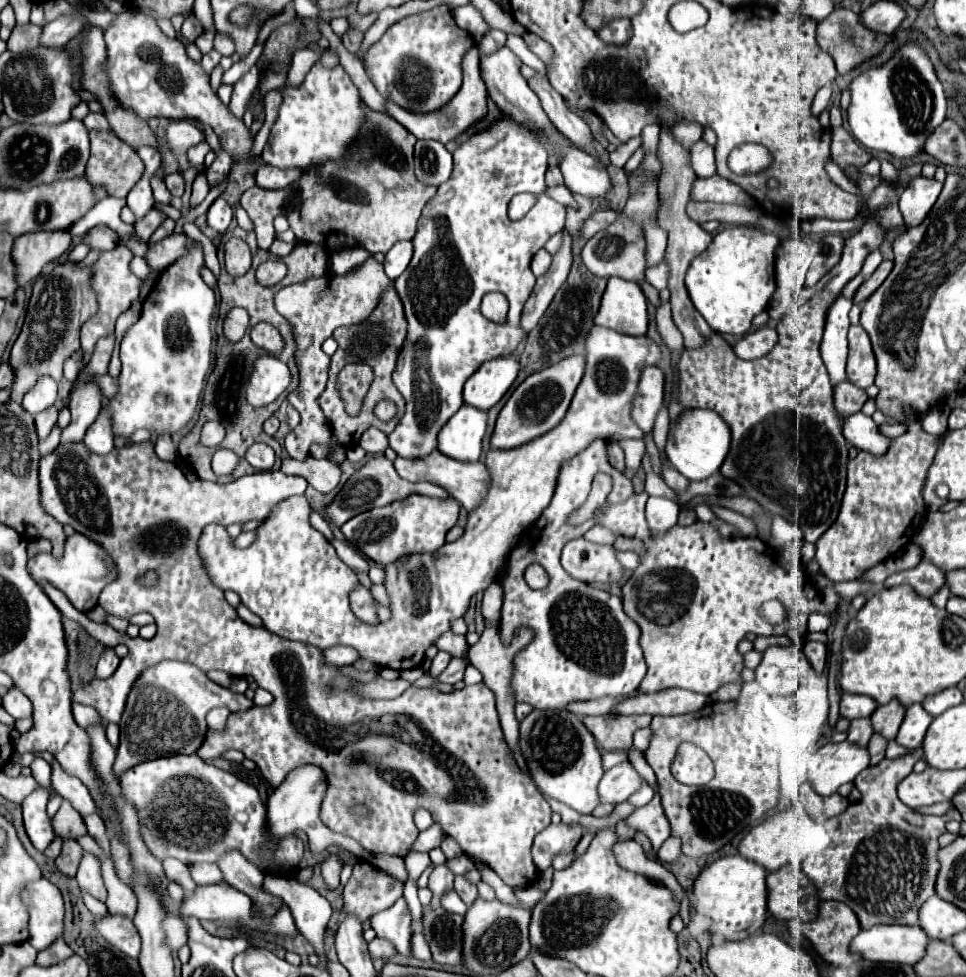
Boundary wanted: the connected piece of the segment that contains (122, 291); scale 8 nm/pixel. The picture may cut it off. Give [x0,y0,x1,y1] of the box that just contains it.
[81,245,143,353]

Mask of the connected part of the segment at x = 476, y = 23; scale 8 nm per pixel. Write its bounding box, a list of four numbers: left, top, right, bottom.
[453,5,489,35]

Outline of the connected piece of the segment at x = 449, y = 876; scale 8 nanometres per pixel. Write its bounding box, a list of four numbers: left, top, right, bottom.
[427,865,455,909]

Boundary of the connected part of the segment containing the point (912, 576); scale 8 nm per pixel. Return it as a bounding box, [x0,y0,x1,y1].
[883,559,945,597]

